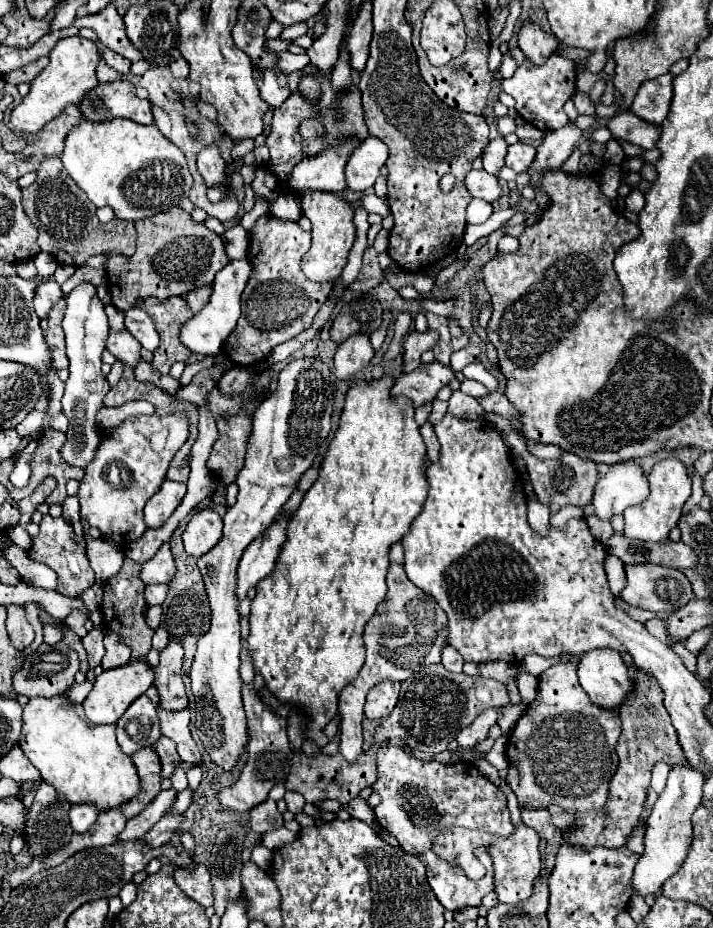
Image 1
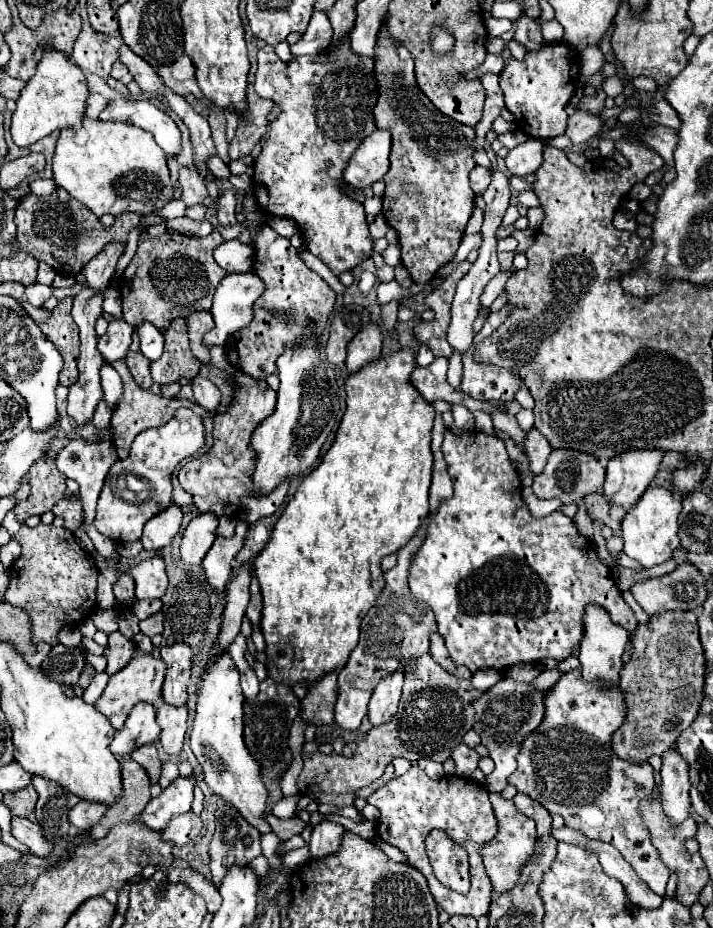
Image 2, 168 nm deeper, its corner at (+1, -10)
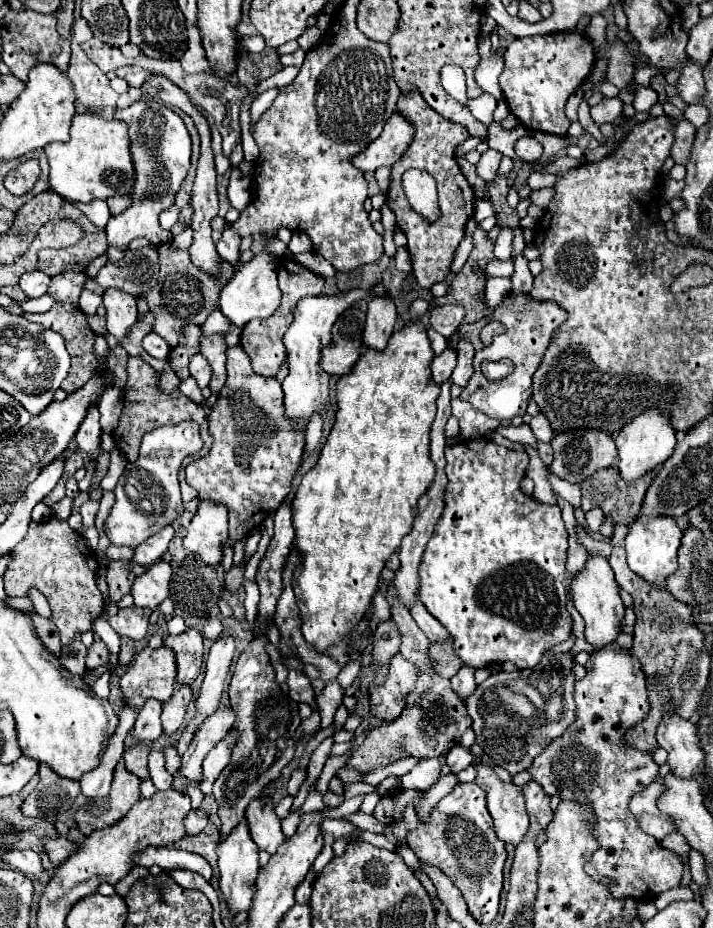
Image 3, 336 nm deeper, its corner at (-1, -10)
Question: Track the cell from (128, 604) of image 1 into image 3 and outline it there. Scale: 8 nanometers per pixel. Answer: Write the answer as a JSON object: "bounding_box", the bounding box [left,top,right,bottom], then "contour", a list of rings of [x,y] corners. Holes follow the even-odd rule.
{"bounding_box":[106,561,134,601],"contour":[[[110,561],[106,581],[112,601],[120,601],[124,595],[130,593],[130,587],[134,583],[134,573],[128,569],[128,561]]]}

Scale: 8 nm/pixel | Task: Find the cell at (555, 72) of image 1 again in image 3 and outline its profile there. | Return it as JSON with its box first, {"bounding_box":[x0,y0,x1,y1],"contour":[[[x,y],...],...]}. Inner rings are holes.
{"bounding_box":[500,31,596,135],"contour":[[[572,31],[522,37],[508,45],[504,59],[506,63],[504,73],[500,75],[500,87],[518,121],[530,131],[566,135],[570,121],[564,115],[564,105],[578,85],[590,75],[596,61],[590,41]]]}

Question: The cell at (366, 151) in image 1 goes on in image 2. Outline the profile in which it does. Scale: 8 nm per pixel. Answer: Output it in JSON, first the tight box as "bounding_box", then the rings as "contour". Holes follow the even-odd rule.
{"bounding_box":[344,129,392,189],"contour":[[[386,129],[374,131],[358,145],[356,153],[350,157],[344,169],[344,181],[354,189],[364,189],[374,181],[380,181],[390,169],[390,145],[392,135]]]}

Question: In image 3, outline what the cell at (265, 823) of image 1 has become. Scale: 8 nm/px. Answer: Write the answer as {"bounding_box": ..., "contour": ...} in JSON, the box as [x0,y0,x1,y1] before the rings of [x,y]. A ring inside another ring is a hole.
{"bounding_box":[322,819,356,839],"contour":[[[324,819],[322,821],[322,835],[336,839],[336,837],[348,837],[356,831],[356,827],[352,823],[348,823],[346,819]]]}

